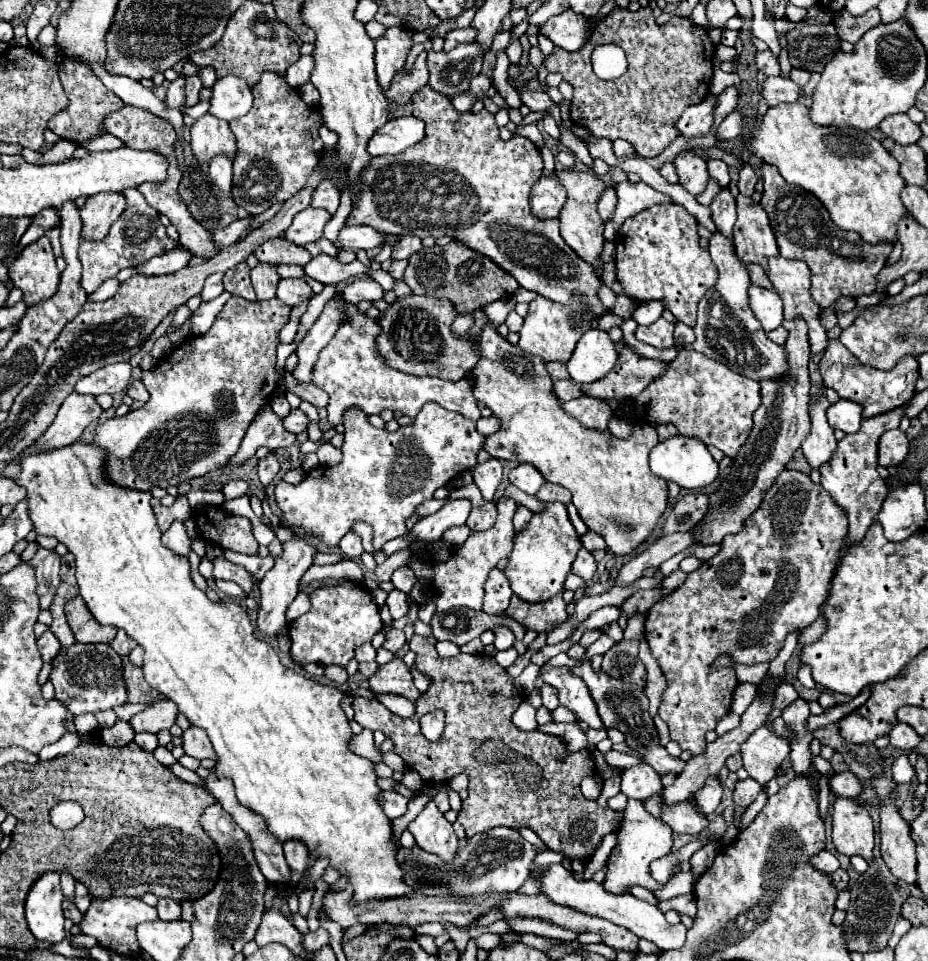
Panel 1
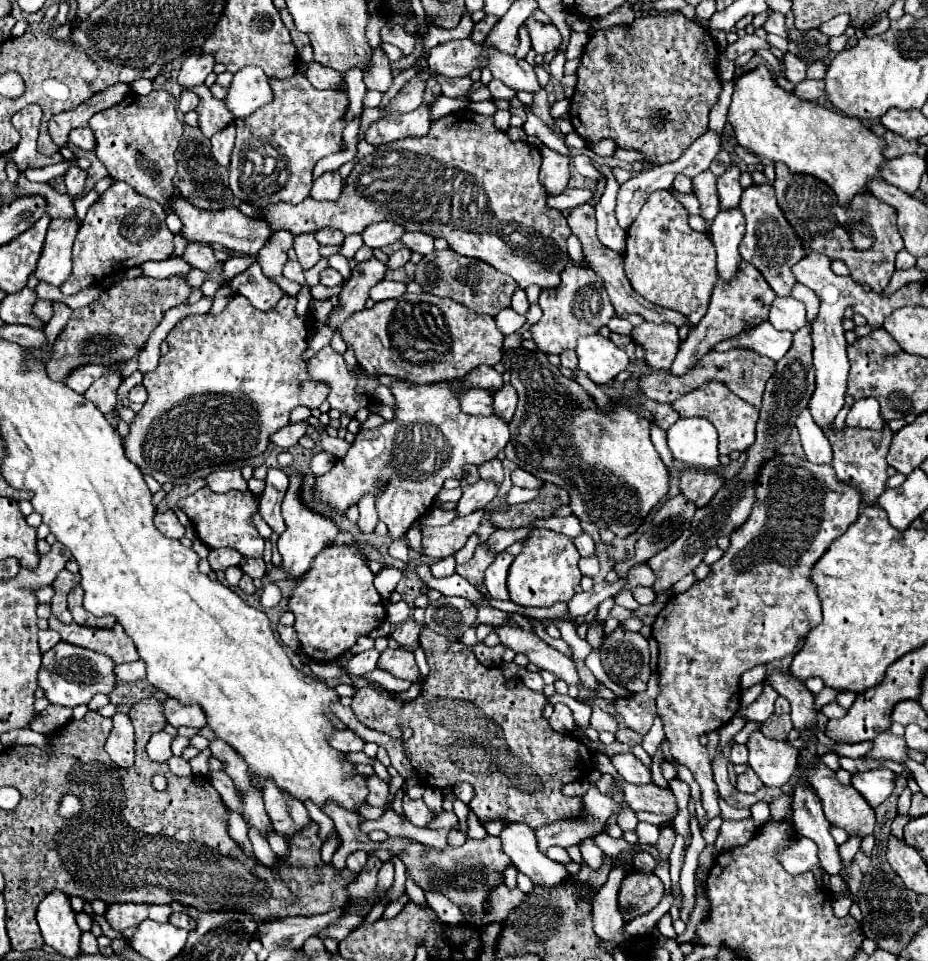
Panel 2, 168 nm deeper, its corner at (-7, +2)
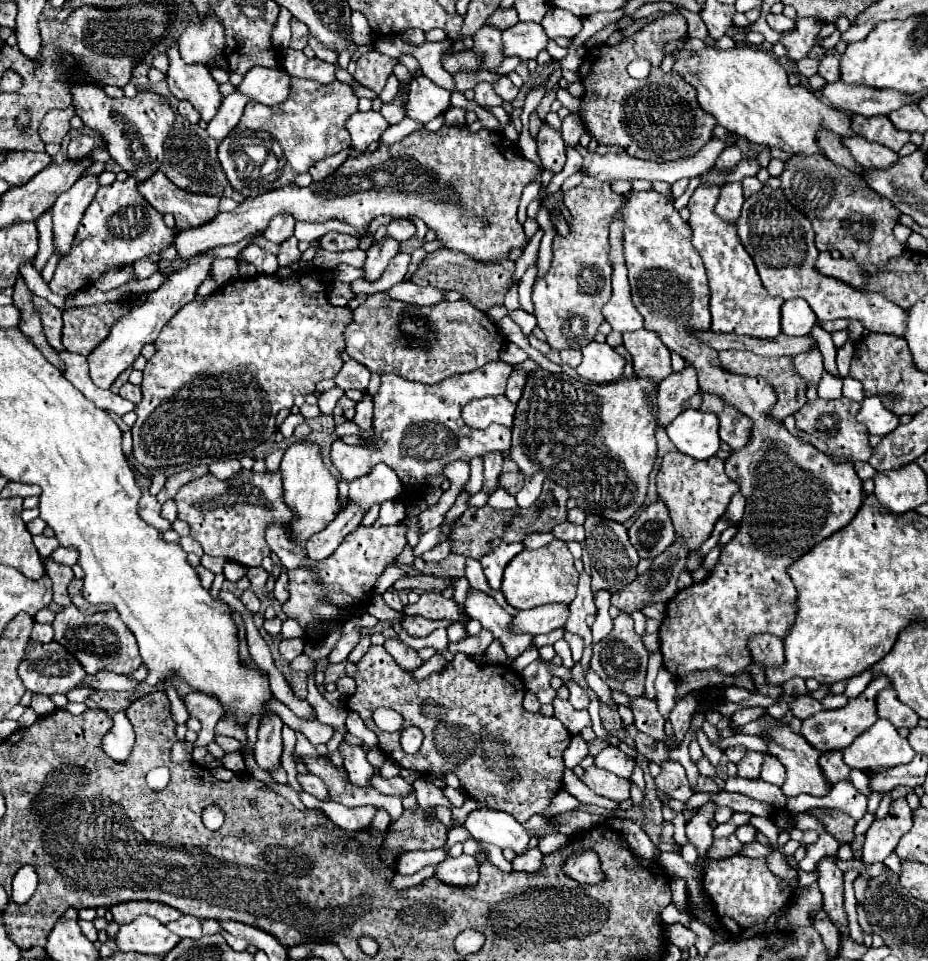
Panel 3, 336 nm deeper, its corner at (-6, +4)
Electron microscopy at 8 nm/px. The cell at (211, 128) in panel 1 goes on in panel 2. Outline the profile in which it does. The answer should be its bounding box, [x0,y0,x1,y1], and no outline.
[190,85,234,137]

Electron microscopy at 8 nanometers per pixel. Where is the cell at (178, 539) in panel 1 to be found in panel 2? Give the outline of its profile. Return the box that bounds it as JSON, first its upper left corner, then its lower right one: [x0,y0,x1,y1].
[154,511,184,539]

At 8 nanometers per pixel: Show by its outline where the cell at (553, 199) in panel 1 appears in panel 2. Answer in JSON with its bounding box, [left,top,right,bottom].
[540,147,570,195]

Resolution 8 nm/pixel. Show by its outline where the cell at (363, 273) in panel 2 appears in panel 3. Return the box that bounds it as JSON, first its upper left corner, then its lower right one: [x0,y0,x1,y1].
[363,237,399,281]

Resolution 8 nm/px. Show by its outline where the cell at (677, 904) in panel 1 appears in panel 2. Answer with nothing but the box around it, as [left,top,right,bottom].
[658,913,677,939]

